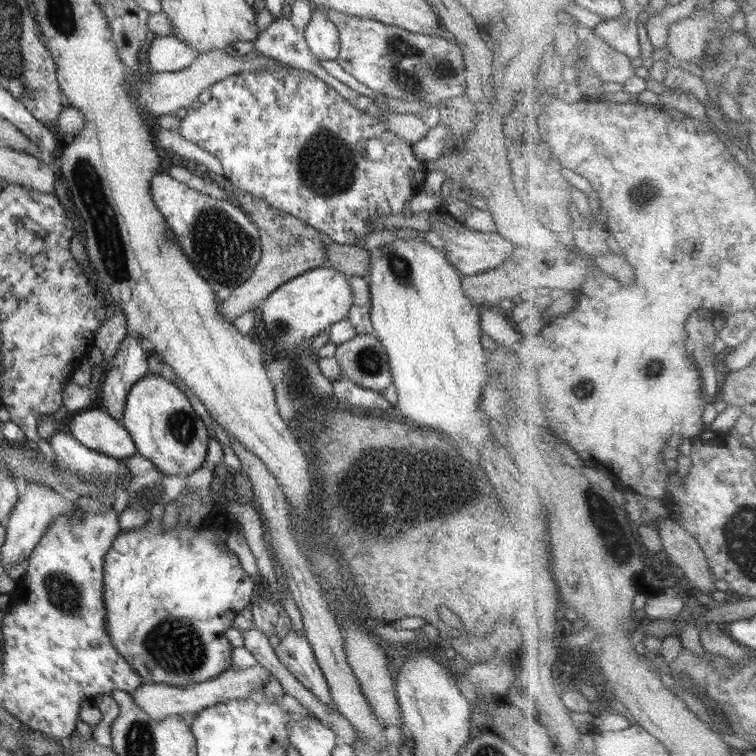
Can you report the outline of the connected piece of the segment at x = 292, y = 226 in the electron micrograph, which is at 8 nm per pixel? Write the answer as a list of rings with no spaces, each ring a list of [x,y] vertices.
[[[238,188],[237,191],[239,194],[231,193],[234,195],[233,202],[248,214],[258,227],[261,260],[256,264],[250,278],[233,288],[230,296],[218,304],[218,313],[232,322],[244,312],[257,310],[270,293],[278,290],[288,280],[311,269],[323,267],[323,263],[327,260],[326,246],[330,241],[322,232],[308,226],[303,220],[270,206],[266,200],[254,198]]]

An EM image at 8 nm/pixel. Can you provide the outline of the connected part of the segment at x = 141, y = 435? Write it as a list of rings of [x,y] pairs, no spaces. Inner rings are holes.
[[[160,375],[142,377],[128,392],[124,407],[122,426],[130,433],[136,452],[154,463],[163,476],[170,474],[191,474],[202,467],[206,461],[208,440],[210,438],[202,418],[194,411],[188,396],[172,381],[166,381]]]

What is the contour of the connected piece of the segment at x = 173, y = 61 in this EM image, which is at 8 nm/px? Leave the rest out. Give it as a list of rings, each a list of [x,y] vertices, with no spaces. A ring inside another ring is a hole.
[[[168,33],[152,40],[148,50],[148,64],[152,72],[178,72],[188,68],[198,55],[194,47]]]

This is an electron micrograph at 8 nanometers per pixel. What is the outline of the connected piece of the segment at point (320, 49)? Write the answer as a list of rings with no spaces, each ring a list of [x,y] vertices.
[[[312,12],[310,22],[306,24],[305,39],[308,48],[319,60],[336,60],[340,52],[338,28],[323,12]]]

